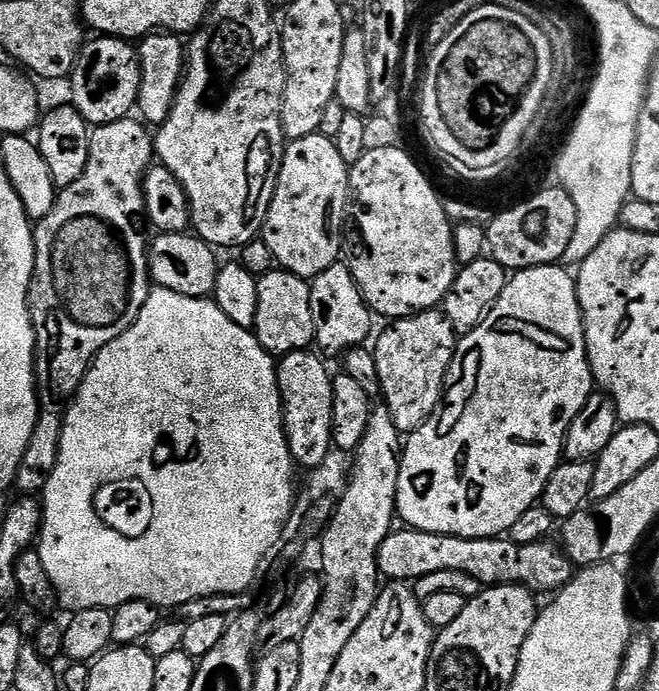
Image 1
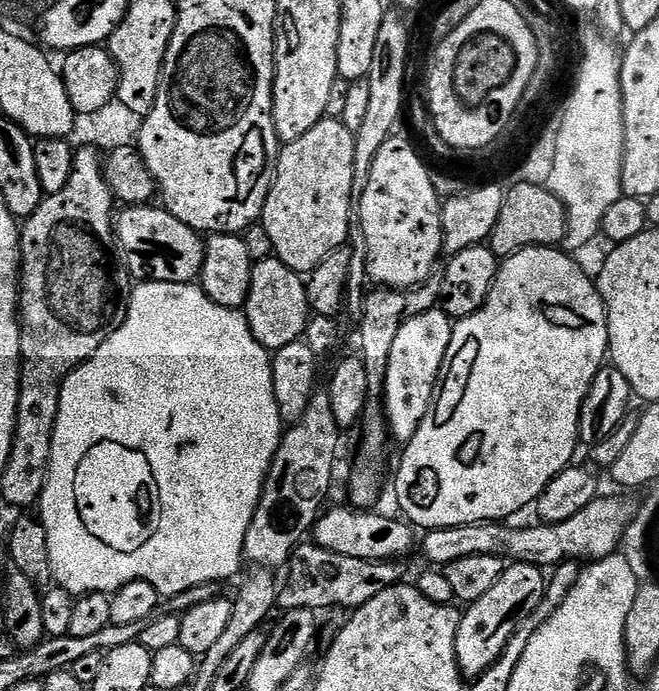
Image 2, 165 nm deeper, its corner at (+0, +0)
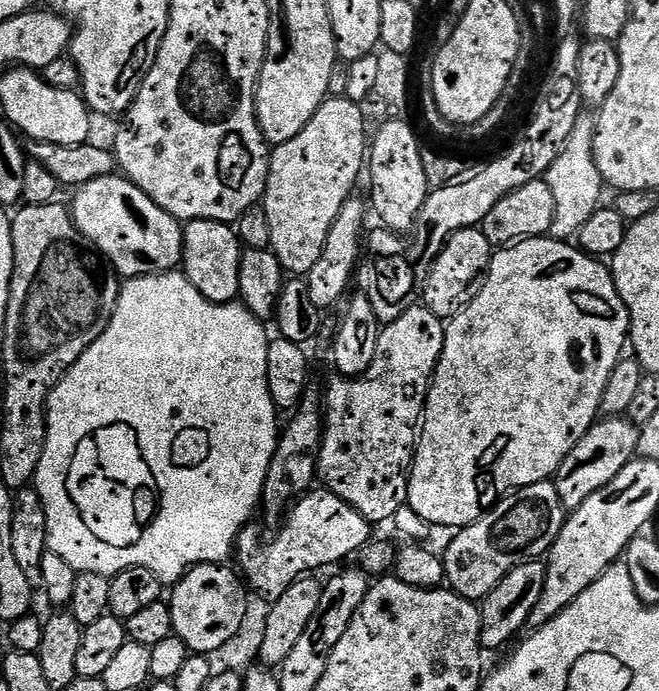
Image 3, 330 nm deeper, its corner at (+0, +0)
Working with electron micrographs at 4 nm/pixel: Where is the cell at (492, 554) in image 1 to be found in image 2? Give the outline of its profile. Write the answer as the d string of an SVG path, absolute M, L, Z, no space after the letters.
M351 506L330 508L314 525L314 543L320 548L330 550L334 554L346 554L346 558L363 560L396 560L414 548L413 529L403 519L391 520L388 516L375 516L375 511L357 510Z

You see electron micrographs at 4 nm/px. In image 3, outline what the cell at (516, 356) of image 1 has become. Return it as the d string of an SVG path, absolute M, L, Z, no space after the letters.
M539 236L529 240L520 240L507 248L493 251L492 261L488 267L488 276L484 279L482 290L466 310L447 321L444 329L444 349L440 360L436 363L436 372L432 375L432 386L428 389L428 401L424 404L422 427L418 432L416 454L412 458L412 473L408 476L408 503L415 514L420 515L426 523L440 528L459 530L473 524L479 516L483 516L496 501L515 492L517 488L534 486L534 482L552 480L562 466L562 462L578 446L582 437L588 435L592 425L597 423L601 415L600 403L606 390L606 382L610 382L610 374L614 374L614 366L625 355L626 345L630 340L630 318L628 307L618 294L618 286L614 286L611 267L595 256L581 252L579 247L571 243L554 240L548 236Z

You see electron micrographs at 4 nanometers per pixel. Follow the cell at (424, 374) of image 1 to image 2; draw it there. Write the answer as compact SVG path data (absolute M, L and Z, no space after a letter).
M439 306L410 318L398 330L394 346L390 349L390 366L384 383L384 415L388 417L391 435L407 442L414 438L418 426L433 407L438 392L438 381L448 359L454 322Z

